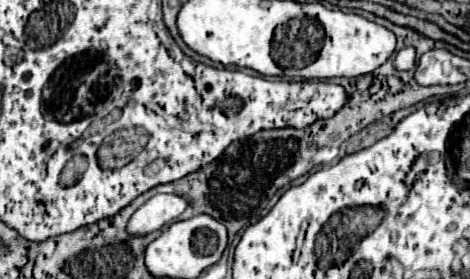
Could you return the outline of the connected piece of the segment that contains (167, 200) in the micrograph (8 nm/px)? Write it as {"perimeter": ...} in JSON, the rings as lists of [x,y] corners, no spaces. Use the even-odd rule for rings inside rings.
{"perimeter":[[[165,193],[155,195],[133,213],[129,221],[129,231],[135,235],[157,231],[165,223],[177,219],[187,207],[189,203],[181,195],[165,195]]]}

